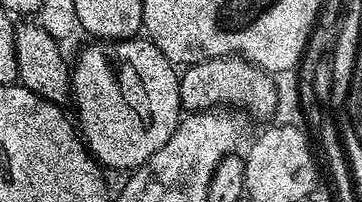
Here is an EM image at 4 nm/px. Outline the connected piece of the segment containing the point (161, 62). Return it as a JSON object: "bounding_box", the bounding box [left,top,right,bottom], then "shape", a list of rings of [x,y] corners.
{"bounding_box":[71,37,183,172],"shape":[[[145,37],[120,41],[89,41],[71,67],[71,99],[77,102],[75,123],[89,154],[102,168],[132,172],[142,167],[175,133],[183,118],[179,71],[160,49]]]}

